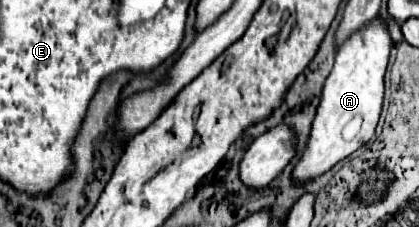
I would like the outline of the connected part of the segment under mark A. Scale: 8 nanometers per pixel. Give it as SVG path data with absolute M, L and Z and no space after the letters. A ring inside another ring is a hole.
M375 18L365 30L359 30L345 42L337 56L335 66L325 80L323 96L311 126L311 134L307 140L307 148L299 162L293 166L291 178L297 184L305 184L327 170L331 170L341 158L347 158L355 150L359 150L367 140L375 136L375 126L381 116L383 96L385 96L385 70L391 50L391 38L385 24Z

